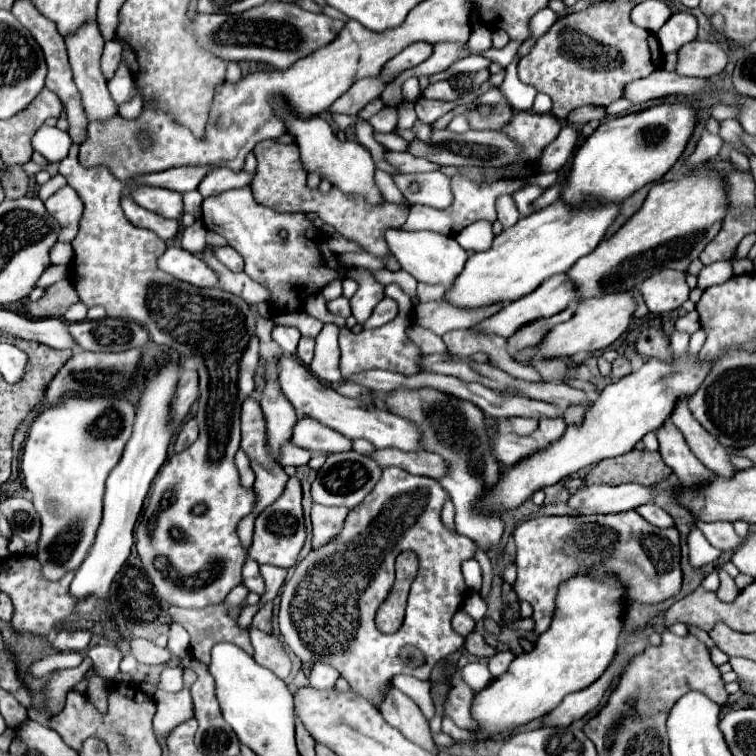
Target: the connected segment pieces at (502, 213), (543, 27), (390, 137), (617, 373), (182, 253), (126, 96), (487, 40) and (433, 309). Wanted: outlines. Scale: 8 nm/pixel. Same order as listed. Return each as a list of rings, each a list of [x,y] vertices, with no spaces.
[[[503,195],[497,199],[497,219],[501,221],[501,225],[507,229],[507,227],[513,227],[517,221],[519,221],[519,211],[513,203],[513,199],[509,195]]]
[[[549,7],[541,9],[541,13],[535,13],[533,19],[529,21],[529,29],[531,29],[531,39],[539,39],[553,23],[557,21],[557,13],[553,13]]]
[[[375,133],[373,137],[389,151],[405,151],[407,149],[407,141],[401,139],[397,133]]]
[[[617,357],[617,359],[613,361],[613,373],[611,373],[611,379],[617,381],[617,379],[629,375],[629,373],[631,373],[631,363],[629,363],[625,357]]]
[[[169,247],[159,257],[157,265],[161,271],[195,287],[217,287],[219,283],[219,277],[213,269],[209,269],[199,257],[181,247]]]
[[[119,65],[117,77],[113,77],[113,81],[109,81],[109,93],[117,105],[127,103],[135,97],[133,77],[129,77],[129,69],[125,69],[125,65]]]
[[[477,27],[471,33],[471,37],[467,41],[467,47],[469,47],[471,55],[479,55],[479,53],[491,49],[491,31],[487,27]]]
[[[445,299],[435,303],[419,303],[415,307],[415,323],[431,329],[437,335],[443,335],[453,329],[475,327],[477,323],[495,315],[501,307],[503,307],[502,303],[491,303],[477,309],[459,309]]]

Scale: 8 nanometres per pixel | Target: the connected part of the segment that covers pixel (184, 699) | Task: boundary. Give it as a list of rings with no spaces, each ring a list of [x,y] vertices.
[[[182,689],[173,694],[157,691],[153,697],[157,705],[157,713],[153,719],[153,729],[167,737],[177,725],[193,717],[193,699],[189,689]]]

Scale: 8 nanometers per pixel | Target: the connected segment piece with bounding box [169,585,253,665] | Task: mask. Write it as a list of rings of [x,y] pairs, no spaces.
[[[239,585],[239,587],[235,587],[235,589],[225,597],[225,601],[223,601],[221,605],[209,605],[209,607],[205,607],[205,609],[183,609],[183,607],[173,607],[173,605],[169,607],[171,619],[173,619],[175,623],[183,625],[183,627],[187,629],[187,633],[191,635],[191,653],[193,653],[193,657],[195,657],[199,663],[209,665],[209,661],[211,661],[211,647],[213,647],[215,643],[221,643],[221,641],[235,643],[235,645],[239,645],[243,651],[247,651],[249,655],[253,655],[253,645],[251,645],[251,639],[249,639],[249,631],[243,629],[243,627],[239,627],[237,619],[233,619],[233,617],[229,615],[229,609],[233,609],[233,607],[243,607],[243,605],[245,605],[247,595],[249,595],[247,587],[245,587],[245,585]]]

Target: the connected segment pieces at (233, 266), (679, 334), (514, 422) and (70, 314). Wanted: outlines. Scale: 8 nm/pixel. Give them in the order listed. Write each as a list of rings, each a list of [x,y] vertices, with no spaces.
[[[215,247],[217,259],[233,273],[243,271],[243,257],[233,247]]]
[[[673,331],[673,335],[671,335],[671,349],[673,349],[673,355],[681,355],[681,353],[685,353],[687,351],[687,345],[689,345],[689,333],[685,333],[685,331]]]
[[[513,417],[513,419],[507,419],[513,427],[513,433],[519,435],[519,437],[525,437],[525,435],[531,435],[537,427],[539,427],[539,421],[537,419],[525,419],[525,417]]]
[[[77,301],[77,303],[73,303],[73,305],[67,309],[65,321],[83,321],[85,315],[87,315],[87,307],[85,307],[81,301]]]

